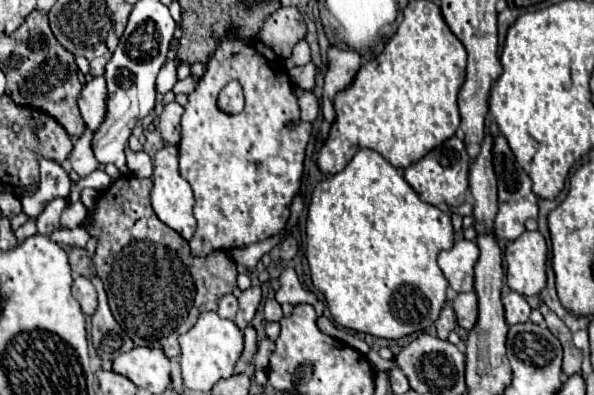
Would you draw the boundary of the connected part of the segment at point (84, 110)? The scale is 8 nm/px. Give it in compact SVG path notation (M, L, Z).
M94 77L90 83L84 85L80 93L80 99L78 99L80 113L92 131L96 131L106 117L106 97L108 97L108 91L106 91L104 77Z

